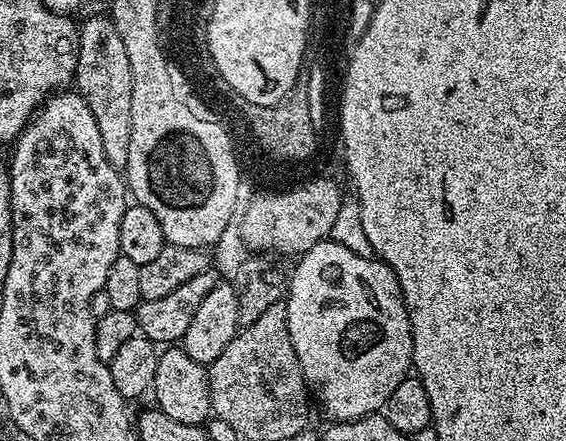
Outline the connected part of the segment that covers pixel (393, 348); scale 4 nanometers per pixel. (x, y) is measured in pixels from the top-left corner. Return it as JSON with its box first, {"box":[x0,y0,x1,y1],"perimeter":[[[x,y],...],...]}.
{"box":[286,238,412,422],"perimeter":[[[331,238],[317,239],[295,264],[286,297],[288,333],[309,393],[332,422],[379,413],[412,368],[410,318],[394,270],[383,260],[354,254]]]}

